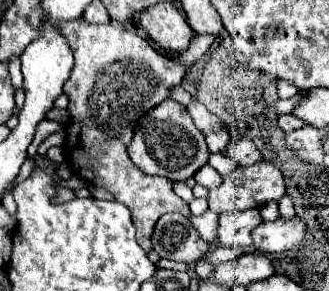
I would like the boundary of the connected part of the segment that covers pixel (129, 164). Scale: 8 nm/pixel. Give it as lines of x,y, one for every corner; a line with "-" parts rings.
77,19
71,23
63,23
63,27
59,27
59,31
63,31
63,37
71,43
71,51
75,57
75,65
73,65
71,75
63,89
63,93
69,97
67,111
71,113
71,127
75,127
75,129
65,129
65,145
63,145
65,161
69,163
71,171
77,177
81,177
87,183
93,183
95,187
103,187
119,203
129,207
131,219
137,229
135,239
149,253
153,249
151,233
153,233
157,219
169,211
179,211
185,217
191,217
191,211
189,211
189,205
173,193
173,181
163,179
163,177
145,175
133,165
133,161
127,155
127,145
133,139
135,123
147,111
157,107
161,101
169,99
169,91
175,89
177,85
181,85
185,71
191,67
191,63
195,63
197,59
201,59
205,55
205,51
213,45
213,41
217,37
215,35
195,35
189,49
183,53
183,57
171,59
171,57
165,57
165,55
157,53
155,49
151,49
151,45
143,37
139,37
131,27
123,29
121,25
113,25
113,23
97,25
97,23
87,23
83,19

